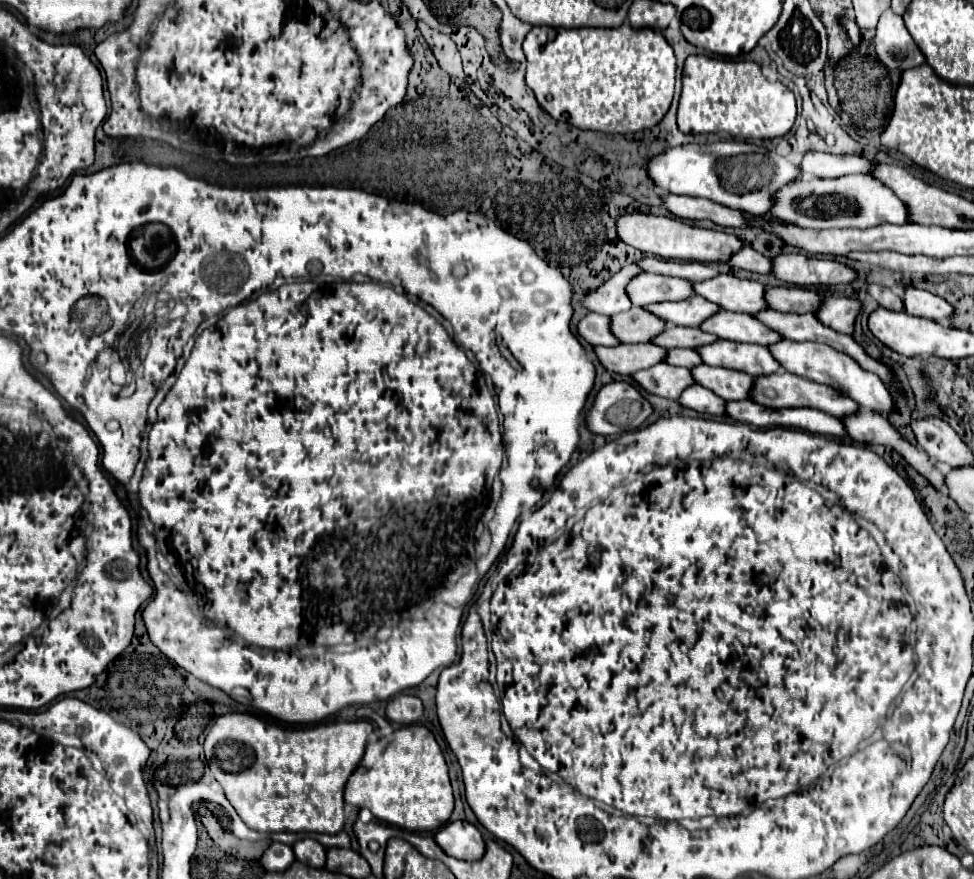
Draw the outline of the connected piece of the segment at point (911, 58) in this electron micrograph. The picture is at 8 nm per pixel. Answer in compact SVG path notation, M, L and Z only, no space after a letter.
M892 9L884 11L876 27L876 53L878 59L892 71L904 71L926 63L922 51L910 37L904 21Z

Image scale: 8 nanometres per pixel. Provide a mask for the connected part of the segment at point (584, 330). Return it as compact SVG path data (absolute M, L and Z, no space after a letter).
M588 313L580 325L578 325L578 333L590 343L590 345L618 345L620 341L612 335L612 327L610 327L610 317L604 315L596 315L596 313Z

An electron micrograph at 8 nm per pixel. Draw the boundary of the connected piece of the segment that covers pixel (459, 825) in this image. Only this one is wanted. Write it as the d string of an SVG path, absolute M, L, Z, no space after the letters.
M450 821L436 833L436 843L454 859L478 861L484 855L484 841L480 831L468 821Z

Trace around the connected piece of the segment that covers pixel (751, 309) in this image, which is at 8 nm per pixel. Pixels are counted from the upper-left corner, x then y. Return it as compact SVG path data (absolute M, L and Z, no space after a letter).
M716 275L714 279L696 283L694 291L702 295L704 299L720 305L722 309L734 307L728 311L740 311L740 307L744 307L742 313L756 315L758 311L770 309L764 299L766 287L750 279L738 279L732 275Z

